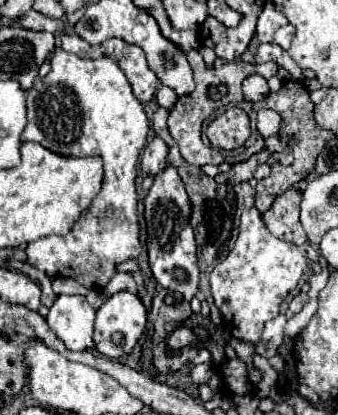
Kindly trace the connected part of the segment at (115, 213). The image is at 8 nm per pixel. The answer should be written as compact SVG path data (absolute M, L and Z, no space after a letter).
M56 46L52 58L50 58L52 70L34 82L34 86L28 90L28 126L22 132L22 140L38 142L58 154L64 156L102 156L104 160L104 182L102 190L94 198L92 206L82 212L80 220L72 226L72 230L64 238L40 238L36 242L30 242L26 246L28 262L36 266L38 270L46 272L50 278L74 278L88 290L102 290L106 282L116 272L116 264L138 258L140 256L140 228L138 228L138 198L136 198L136 164L140 150L146 144L148 138L148 118L144 112L144 106L138 102L138 98L132 94L130 82L120 70L120 66L112 58L98 58L98 60L84 60L76 54L64 52L60 46Z

